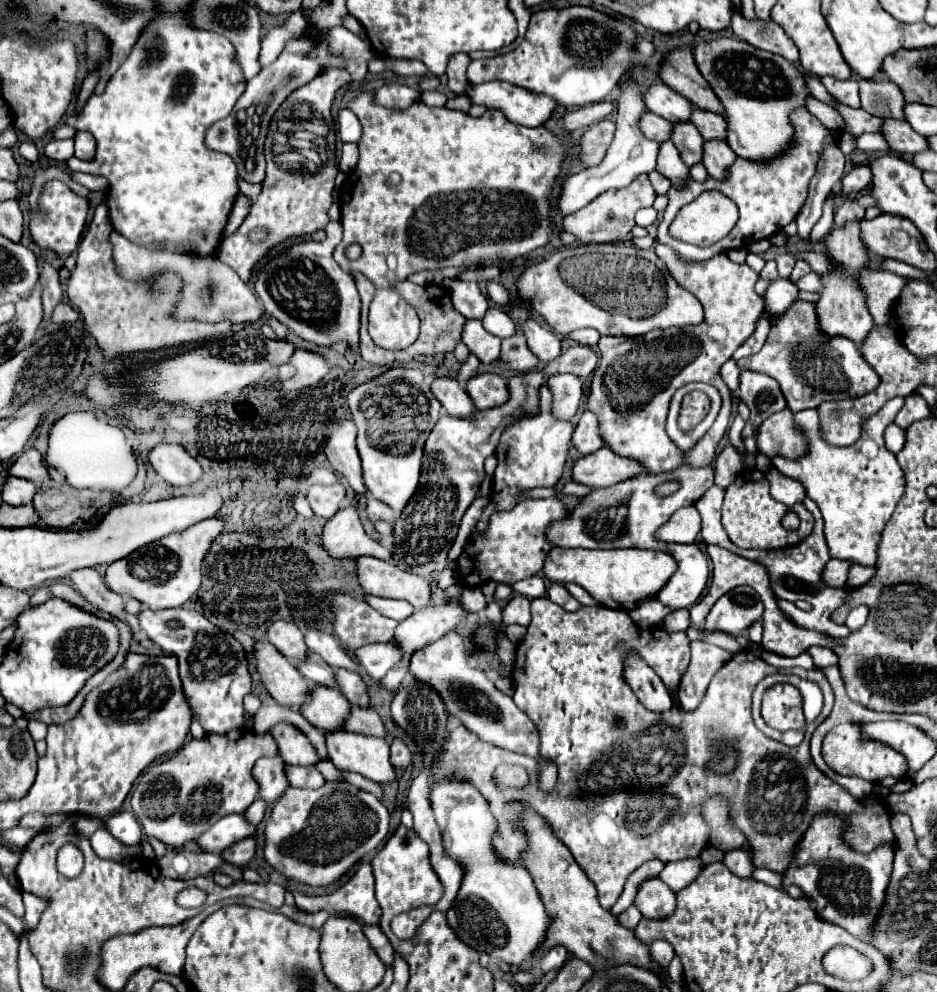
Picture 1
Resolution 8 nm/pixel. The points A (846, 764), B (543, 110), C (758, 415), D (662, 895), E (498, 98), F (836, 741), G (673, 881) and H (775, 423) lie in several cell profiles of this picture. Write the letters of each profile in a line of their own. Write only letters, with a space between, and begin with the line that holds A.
A F
B E
C
D
G
H

